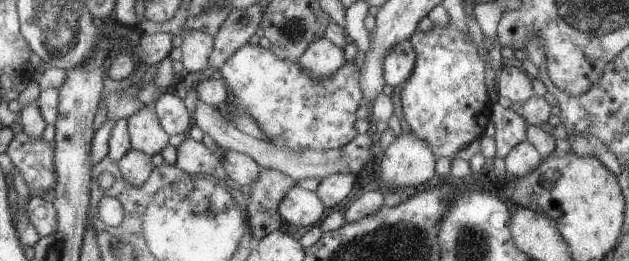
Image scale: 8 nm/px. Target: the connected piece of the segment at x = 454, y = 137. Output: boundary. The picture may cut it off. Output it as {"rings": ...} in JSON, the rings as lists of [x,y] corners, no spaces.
{"rings":[[[451,21],[447,26],[435,25],[433,29],[423,32],[419,29],[410,36],[410,41],[416,52],[416,63],[411,76],[402,84],[400,97],[404,118],[411,130],[430,144],[431,150],[438,157],[451,157],[470,142],[491,132],[496,142],[496,156],[505,158],[514,146],[527,141],[527,121],[519,112],[504,108],[498,102],[494,103],[485,85],[485,70],[487,58],[481,58],[473,39],[459,31]]]}

